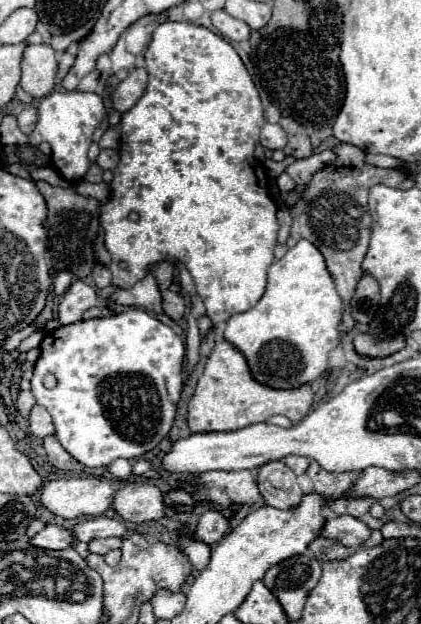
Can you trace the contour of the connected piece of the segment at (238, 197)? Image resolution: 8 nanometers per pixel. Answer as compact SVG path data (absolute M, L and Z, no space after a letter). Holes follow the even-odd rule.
M159 24L145 52L145 62L149 84L143 98L119 120L121 160L113 170L111 200L101 206L105 248L113 256L113 284L131 288L149 272L151 264L179 260L191 272L209 318L225 322L259 302L267 284L267 268L275 260L271 252L279 230L277 204L267 192L265 168L253 156L259 130L265 124L261 98L235 48L205 26ZM129 212L137 212L139 220L129 220ZM121 262L125 268L119 266Z

